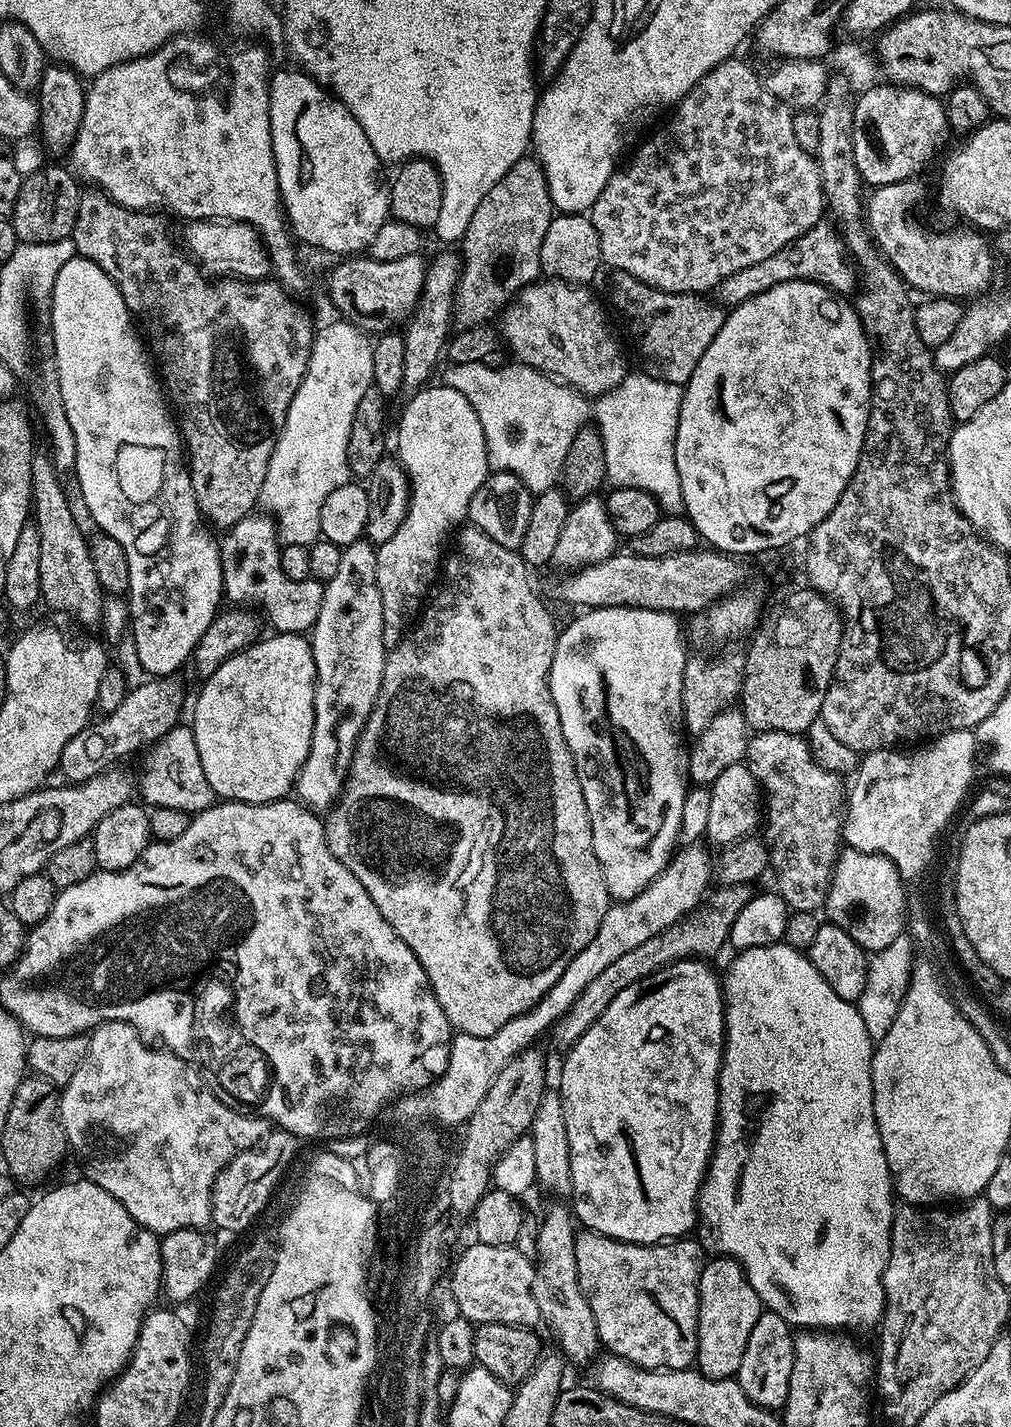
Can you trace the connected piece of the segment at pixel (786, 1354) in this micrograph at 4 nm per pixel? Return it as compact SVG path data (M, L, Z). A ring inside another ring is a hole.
M761 1311L754 1330L750 1330L750 1342L746 1342L746 1354L742 1354L742 1366L735 1379L742 1386L746 1398L763 1408L783 1409L790 1390L790 1370L794 1370L794 1328L778 1314Z

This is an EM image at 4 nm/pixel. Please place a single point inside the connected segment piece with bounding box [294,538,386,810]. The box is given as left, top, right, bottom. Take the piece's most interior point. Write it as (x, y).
(349, 655)

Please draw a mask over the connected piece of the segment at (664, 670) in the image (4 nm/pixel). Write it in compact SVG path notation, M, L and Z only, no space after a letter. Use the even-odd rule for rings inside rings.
M593 608L579 614L559 629L548 685L562 722L562 734L576 761L592 827L594 854L602 866L609 897L619 902L646 890L650 882L659 878L678 848L682 806L690 791L690 748L687 743L684 745L682 708L682 674L689 653L684 652L686 632L680 629L681 617L675 612Z

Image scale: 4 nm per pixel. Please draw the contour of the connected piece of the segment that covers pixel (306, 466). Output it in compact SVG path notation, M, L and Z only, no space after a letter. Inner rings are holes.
M336 318L319 329L312 337L312 353L308 369L288 407L284 429L280 431L274 454L266 466L266 482L262 482L259 507L276 522L277 533L284 544L313 545L321 539L319 523L326 498L338 486L346 486L352 476L348 465L350 446L350 422L354 422L354 410L368 388L373 387L374 354L369 333L343 318Z

